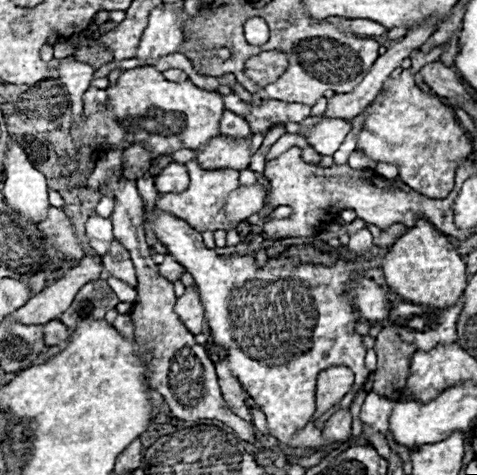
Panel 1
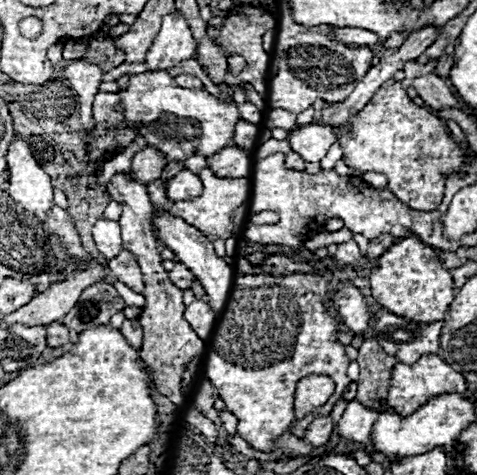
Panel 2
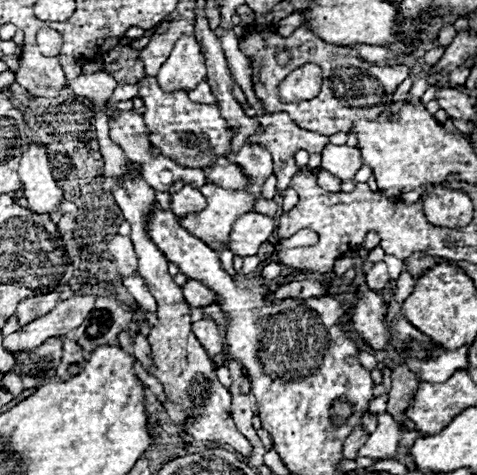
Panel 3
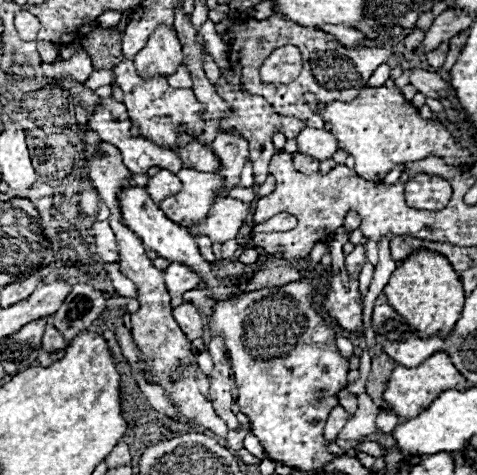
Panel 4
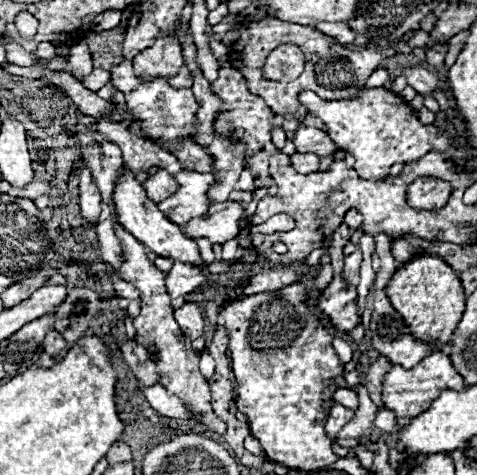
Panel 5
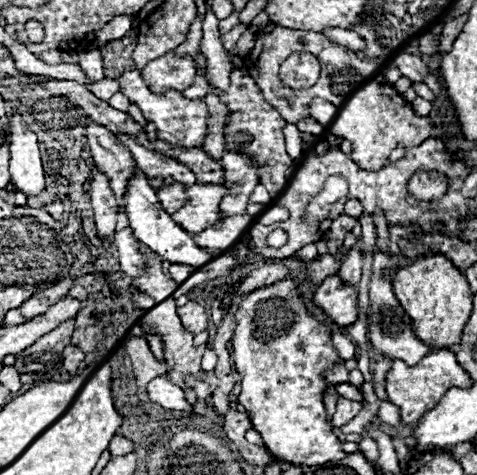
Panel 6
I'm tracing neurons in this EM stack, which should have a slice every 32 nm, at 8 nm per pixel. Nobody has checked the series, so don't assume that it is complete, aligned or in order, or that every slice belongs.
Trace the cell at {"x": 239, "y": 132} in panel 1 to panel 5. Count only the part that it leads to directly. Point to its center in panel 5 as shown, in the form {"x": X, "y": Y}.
{"x": 229, "y": 157}

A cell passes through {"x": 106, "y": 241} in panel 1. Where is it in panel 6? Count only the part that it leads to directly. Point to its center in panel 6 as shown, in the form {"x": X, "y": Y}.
{"x": 129, "y": 250}

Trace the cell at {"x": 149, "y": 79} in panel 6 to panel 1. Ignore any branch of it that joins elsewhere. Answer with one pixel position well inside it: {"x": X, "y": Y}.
{"x": 163, "y": 36}

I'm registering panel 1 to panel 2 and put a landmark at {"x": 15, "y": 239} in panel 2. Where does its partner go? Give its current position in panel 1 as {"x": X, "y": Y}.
{"x": 11, "y": 240}

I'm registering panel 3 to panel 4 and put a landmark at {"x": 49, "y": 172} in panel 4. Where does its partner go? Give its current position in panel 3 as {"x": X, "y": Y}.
{"x": 71, "y": 188}

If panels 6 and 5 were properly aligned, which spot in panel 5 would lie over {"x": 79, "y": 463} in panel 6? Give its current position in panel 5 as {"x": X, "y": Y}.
{"x": 76, "y": 467}

